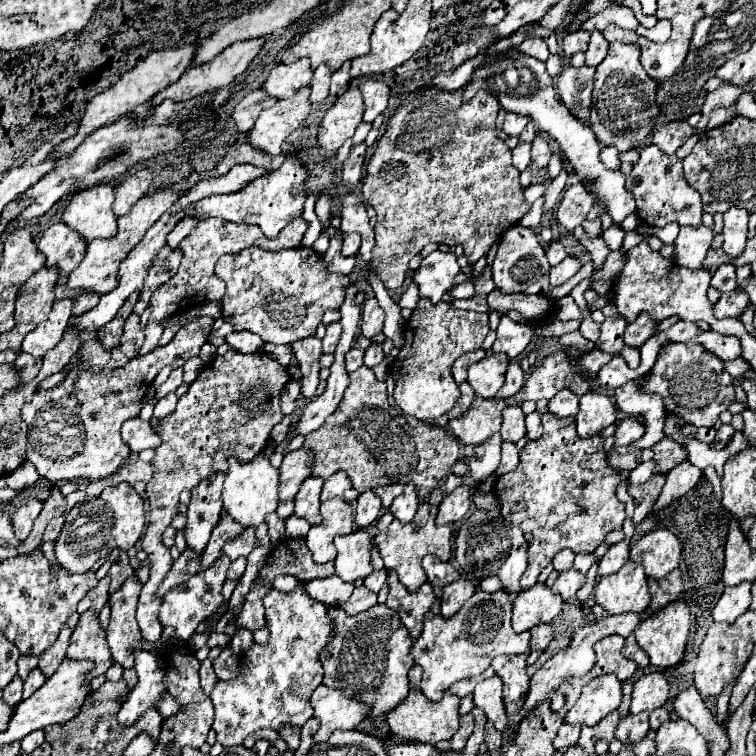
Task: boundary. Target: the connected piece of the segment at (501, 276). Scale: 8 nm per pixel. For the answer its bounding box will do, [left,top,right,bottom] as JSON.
[492,225,550,293]

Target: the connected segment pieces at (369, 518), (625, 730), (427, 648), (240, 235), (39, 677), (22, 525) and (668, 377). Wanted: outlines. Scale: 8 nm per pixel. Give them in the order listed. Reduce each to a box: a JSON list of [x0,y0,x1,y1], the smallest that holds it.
[[356,489,382,527],[616,713,648,743],[410,589,530,701],[140,217,308,355],[24,669,46,699],[12,499,42,539],[640,343,734,427]]

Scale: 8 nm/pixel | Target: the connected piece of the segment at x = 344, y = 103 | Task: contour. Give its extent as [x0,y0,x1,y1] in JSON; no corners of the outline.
[318,87,362,151]

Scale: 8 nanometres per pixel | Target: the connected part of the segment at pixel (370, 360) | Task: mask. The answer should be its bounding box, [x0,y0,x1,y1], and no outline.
[364,343,384,367]

